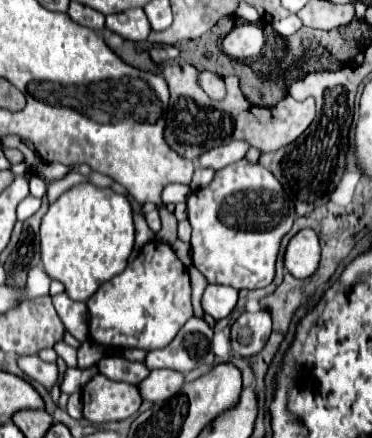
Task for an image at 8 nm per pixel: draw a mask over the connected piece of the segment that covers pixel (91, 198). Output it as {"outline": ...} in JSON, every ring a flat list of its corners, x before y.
{"outline":[[81,182,63,192,41,222,41,260,53,280,65,284,75,300,87,300,99,284,123,272,135,242,133,210,123,194]]}

